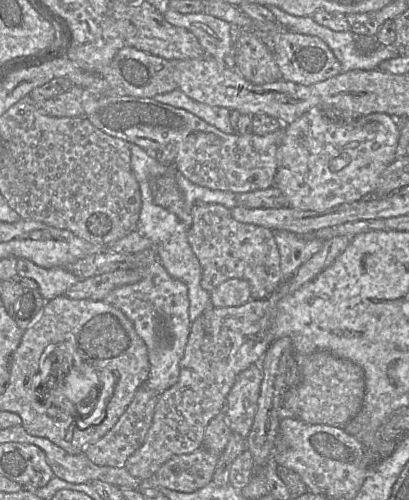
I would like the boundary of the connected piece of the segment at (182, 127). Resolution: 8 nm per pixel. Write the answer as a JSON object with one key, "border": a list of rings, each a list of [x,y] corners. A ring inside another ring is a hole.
{"border":[[[108,94],[86,104],[84,118],[104,133],[156,154],[168,144],[176,149],[176,171],[192,183],[235,194],[272,186],[277,172],[277,152],[283,128],[266,135],[226,134],[192,113],[153,98]]]}

